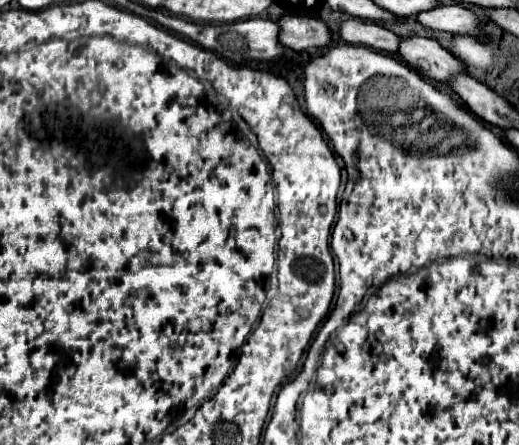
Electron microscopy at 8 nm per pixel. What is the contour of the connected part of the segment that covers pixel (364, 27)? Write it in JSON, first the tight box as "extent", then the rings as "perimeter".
{"extent":[338,17,400,53],"perimeter":[[[354,17],[342,21],[338,35],[340,35],[342,41],[346,41],[350,45],[366,45],[366,47],[372,47],[372,49],[388,51],[388,53],[396,53],[398,41],[400,41],[398,35],[380,27],[378,23],[354,19]]]}

